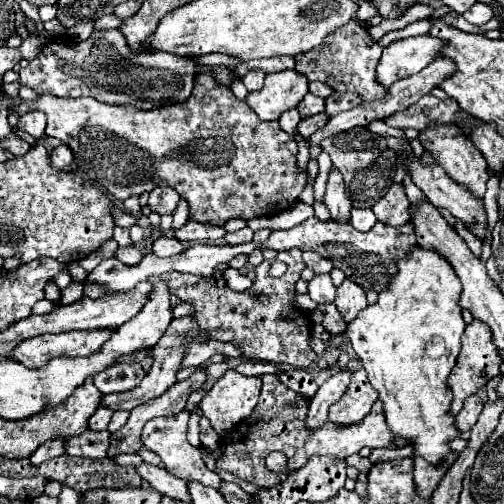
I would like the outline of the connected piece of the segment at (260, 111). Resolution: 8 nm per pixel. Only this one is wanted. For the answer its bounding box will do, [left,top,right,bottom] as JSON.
[246,69,308,119]

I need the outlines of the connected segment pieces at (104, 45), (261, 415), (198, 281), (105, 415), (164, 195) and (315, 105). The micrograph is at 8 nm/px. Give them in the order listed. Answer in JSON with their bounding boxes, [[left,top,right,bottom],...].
[[20,29,194,111],[216,375,406,489],[170,249,316,367],[88,405,112,431],[148,185,180,215],[296,93,324,119]]

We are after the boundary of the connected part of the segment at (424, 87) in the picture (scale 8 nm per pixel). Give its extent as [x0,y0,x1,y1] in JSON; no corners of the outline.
[306,57,456,145]

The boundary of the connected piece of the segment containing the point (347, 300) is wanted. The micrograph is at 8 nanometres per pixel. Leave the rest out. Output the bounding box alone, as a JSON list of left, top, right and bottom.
[334,279,368,323]

